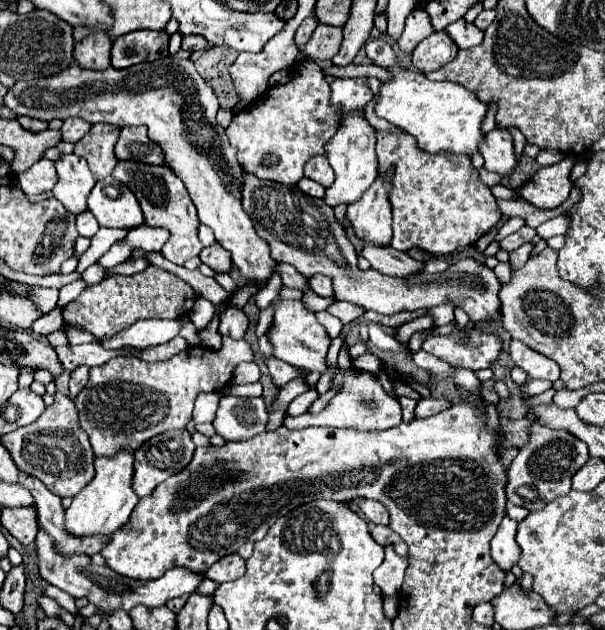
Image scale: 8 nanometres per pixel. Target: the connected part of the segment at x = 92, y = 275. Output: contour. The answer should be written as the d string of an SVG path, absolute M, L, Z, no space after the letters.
M94 264L81 274L81 278L85 281L87 286L98 284L105 278L105 269L101 268L98 264Z

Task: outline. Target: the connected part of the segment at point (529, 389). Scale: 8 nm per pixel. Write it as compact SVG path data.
M527 380L523 386L521 386L521 390L523 392L527 392L527 396L531 394L531 396L537 396L537 394L541 394L541 392L545 392L545 390L549 390L553 384L551 382L541 382L541 380Z

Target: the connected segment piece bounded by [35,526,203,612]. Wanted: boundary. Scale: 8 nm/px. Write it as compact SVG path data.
M39 526L37 538L35 538L35 552L39 558L39 576L45 582L69 592L71 596L89 598L89 602L95 604L97 608L101 608L103 612L113 612L119 606L125 610L131 610L133 606L139 606L139 604L143 604L147 608L159 608L159 606L165 606L165 602L175 596L193 594L195 588L199 586L199 582L203 580L201 574L195 574L185 568L171 568L161 578L151 580L151 582L127 580L127 576L119 576L117 572L111 572L111 568L107 568L107 566L93 566L91 556L87 556L87 554L71 554L71 556L59 554L55 550L53 538L41 526Z

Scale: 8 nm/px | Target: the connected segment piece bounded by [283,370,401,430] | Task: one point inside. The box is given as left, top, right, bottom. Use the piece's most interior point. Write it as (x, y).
(362, 404)

